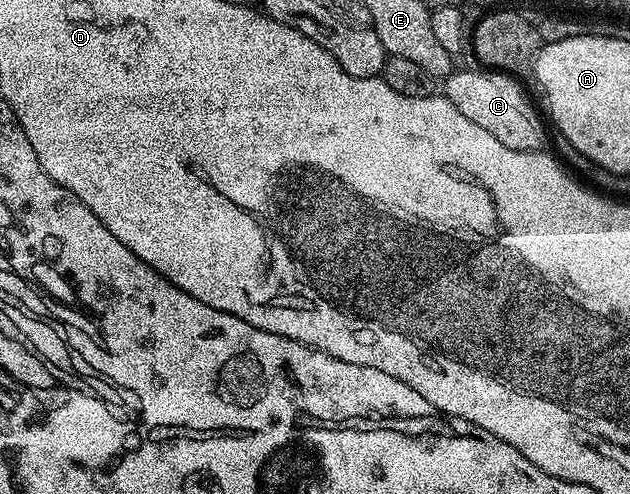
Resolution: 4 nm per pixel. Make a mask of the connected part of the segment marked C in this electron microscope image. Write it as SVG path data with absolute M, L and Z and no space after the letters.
M454 70L444 80L444 83L446 82L445 91L443 90L444 98L449 99L451 105L455 105L455 109L459 109L463 117L467 117L467 121L475 121L475 125L487 129L487 133L491 133L495 141L503 141L507 149L542 150L546 146L544 144L546 120L543 115L541 120L540 113L533 108L532 101L525 96L525 91L521 88L524 86L518 80L502 75L499 71L480 70Z

